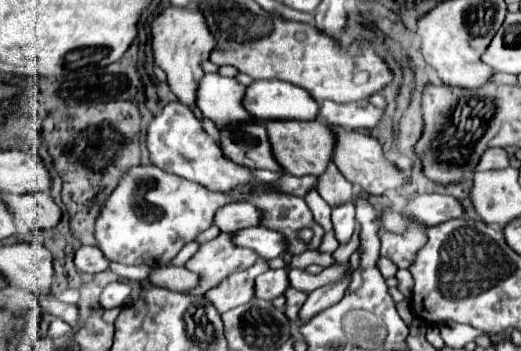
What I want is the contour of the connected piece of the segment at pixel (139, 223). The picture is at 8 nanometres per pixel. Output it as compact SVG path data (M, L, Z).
M138 165L122 177L114 193L106 199L102 213L96 221L96 239L102 253L116 263L124 265L140 265L146 263L150 267L168 267L170 261L178 255L178 251L196 239L198 233L206 231L214 215L220 207L228 203L242 203L248 199L250 191L256 189L272 189L276 193L304 197L308 191L318 187L318 177L304 175L294 177L284 173L278 181L272 183L244 183L234 187L230 193L210 191L200 183L188 181L184 177L166 173L156 165Z

